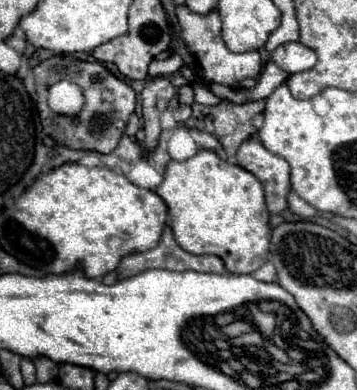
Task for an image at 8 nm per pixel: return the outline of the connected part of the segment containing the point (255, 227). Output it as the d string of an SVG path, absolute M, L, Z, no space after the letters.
M200 150L196 156L184 162L170 162L164 172L164 182L158 186L156 194L168 204L174 238L186 252L220 256L226 270L234 274L252 274L268 260L270 214L264 202L264 188L254 174L240 168L238 164L228 164L210 150Z

